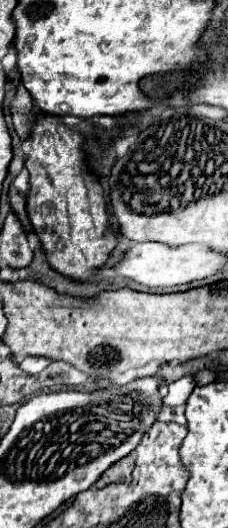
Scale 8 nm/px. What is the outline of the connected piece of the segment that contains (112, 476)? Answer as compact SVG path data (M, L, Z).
M128 454L126 458L116 462L112 468L108 468L94 486L104 488L104 486L114 484L114 482L130 482L132 470L134 470L134 454Z

